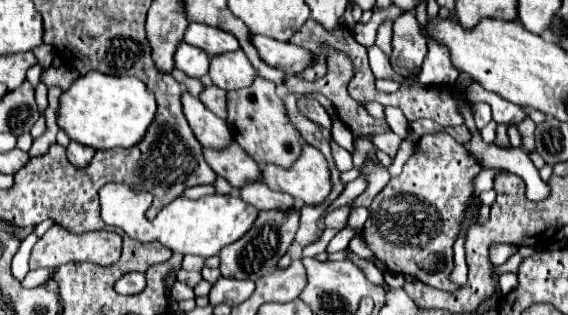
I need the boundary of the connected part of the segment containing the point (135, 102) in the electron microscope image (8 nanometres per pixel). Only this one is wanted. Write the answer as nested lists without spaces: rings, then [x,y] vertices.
[[[98,70],[88,72],[86,76],[78,78],[70,90],[60,96],[60,110],[58,110],[58,126],[68,132],[68,136],[84,146],[96,150],[108,148],[132,148],[136,146],[148,132],[148,126],[154,122],[156,116],[156,96],[148,86],[136,76],[108,76]]]

